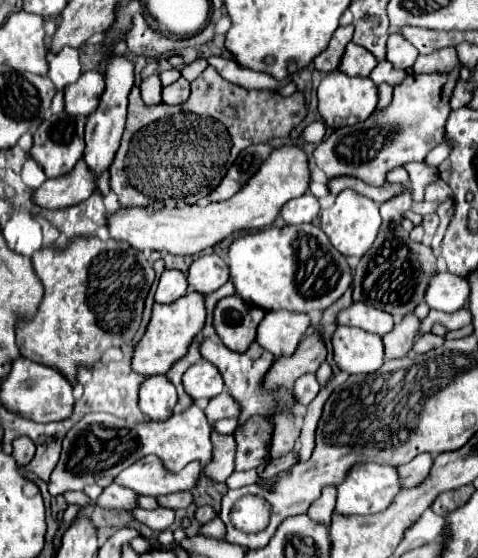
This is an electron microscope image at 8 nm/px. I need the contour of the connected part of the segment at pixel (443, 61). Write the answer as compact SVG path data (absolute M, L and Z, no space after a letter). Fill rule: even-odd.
M443 48L427 56L419 56L409 68L411 74L433 74L433 72L451 72L457 66L455 48Z

